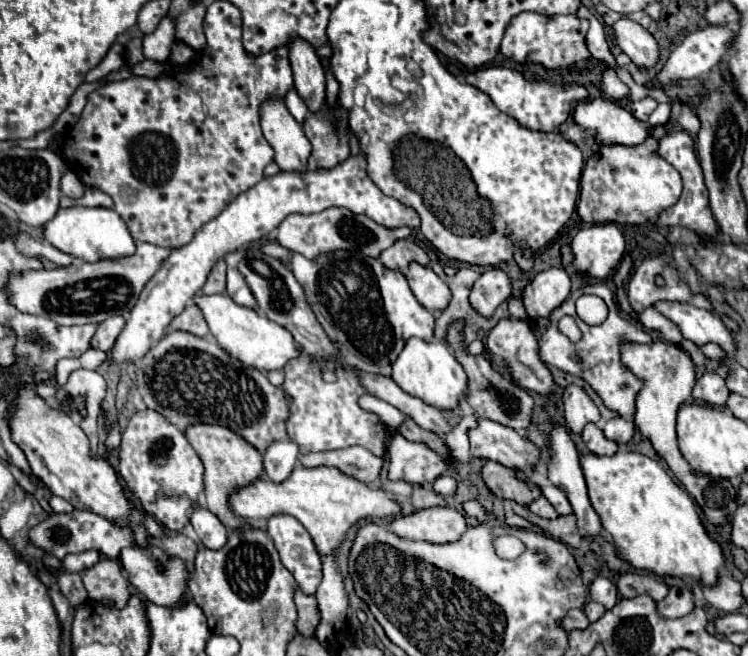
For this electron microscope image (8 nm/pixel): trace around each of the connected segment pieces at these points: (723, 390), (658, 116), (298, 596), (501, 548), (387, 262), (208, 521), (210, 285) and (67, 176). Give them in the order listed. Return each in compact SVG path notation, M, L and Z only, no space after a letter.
M705 373L703 377L697 379L697 383L693 387L695 401L703 401L703 403L715 405L715 407L723 407L729 395L731 395L731 391L727 389L725 379L719 377L717 373Z
M659 103L657 109L651 113L649 117L649 123L655 127L655 125L665 125L669 121L669 113L671 113L671 105L667 103Z
M299 589L295 593L295 605L297 605L297 629L305 637L315 635L315 627L319 623L319 611L317 601L313 595L303 595Z
M500 536L494 540L497 555L504 559L513 559L523 553L525 546L513 536Z
M403 239L403 241L395 241L395 245L391 245L391 249L385 249L379 255L379 261L383 261L383 265L391 267L391 269L405 269L411 261L427 265L429 257L419 245L415 245L409 239Z
M199 507L193 509L193 513L189 517L189 523L195 529L203 547L221 549L227 543L229 529L209 509L199 509Z
M217 261L211 269L201 293L213 295L213 293L225 293L225 261Z
M65 171L61 177L61 191L71 199L79 199L85 193L85 185L79 181L79 177L73 171Z

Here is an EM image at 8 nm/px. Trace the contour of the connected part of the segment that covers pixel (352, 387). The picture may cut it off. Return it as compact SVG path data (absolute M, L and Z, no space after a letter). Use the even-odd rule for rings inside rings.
M303 353L301 357L285 365L283 391L287 391L287 395L291 397L291 415L287 419L287 433L291 441L299 443L301 453L361 445L371 453L375 453L377 457L383 455L385 425L379 423L377 415L367 413L357 405L357 399L359 395L365 393L365 389L361 387L353 371L343 371L337 363L317 361L307 353ZM321 367L333 369L337 373L337 381L325 383L321 379Z

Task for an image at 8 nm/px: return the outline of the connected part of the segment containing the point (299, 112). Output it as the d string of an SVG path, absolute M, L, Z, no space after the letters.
M289 89L289 91L287 91L287 95L285 95L285 103L287 103L291 115L293 115L299 123L303 123L303 119L305 119L305 115L307 115L309 109L307 109L305 101L299 97L297 89Z

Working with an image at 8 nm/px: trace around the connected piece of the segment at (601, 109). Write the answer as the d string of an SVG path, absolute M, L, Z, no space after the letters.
M603 97L581 101L575 107L573 119L583 129L593 129L597 143L605 145L639 145L645 141L651 129L649 123L635 119L615 101Z

